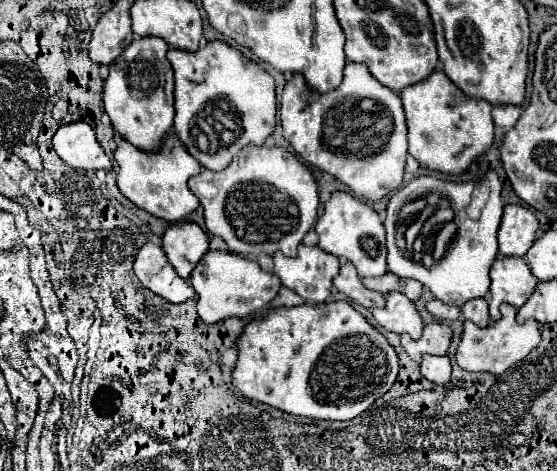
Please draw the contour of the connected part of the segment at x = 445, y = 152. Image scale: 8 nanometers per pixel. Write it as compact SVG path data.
M435 71L427 79L405 87L401 101L409 127L409 153L427 169L457 175L493 143L491 105L483 99L467 97L443 71Z

